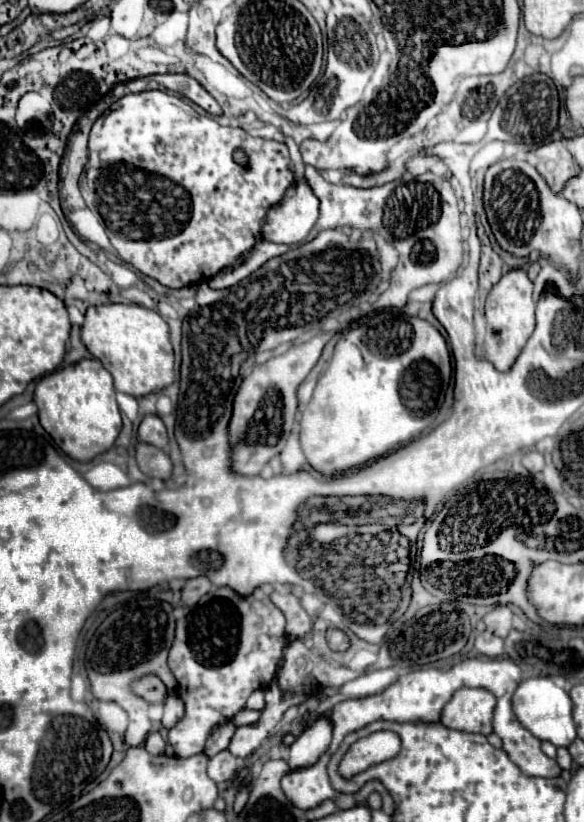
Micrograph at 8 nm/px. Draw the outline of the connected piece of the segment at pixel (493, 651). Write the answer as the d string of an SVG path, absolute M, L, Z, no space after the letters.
M483 631L475 639L475 651L485 655L485 657L499 657L503 653L503 639L489 633L489 631Z

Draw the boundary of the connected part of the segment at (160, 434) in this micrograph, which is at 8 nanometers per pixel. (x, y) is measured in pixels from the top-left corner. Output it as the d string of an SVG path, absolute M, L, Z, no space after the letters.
M145 415L141 425L139 425L139 439L155 445L155 447L165 447L167 445L167 429L161 421L159 415Z

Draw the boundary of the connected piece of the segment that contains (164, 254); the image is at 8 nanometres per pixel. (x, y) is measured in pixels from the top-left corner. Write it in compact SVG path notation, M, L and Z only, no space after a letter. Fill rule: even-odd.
M159 89L157 91L143 91L143 93L129 93L109 107L107 115L103 117L103 123L101 123L101 119L97 119L93 123L93 129L89 135L89 159L87 159L85 169L81 173L81 179L79 179L79 189L81 189L81 195L87 203L87 207L95 209L101 215L103 225L105 225L105 233L107 233L113 249L119 253L119 257L125 263L131 263L143 275L157 279L161 285L165 285L169 289L181 289L181 287L187 287L193 283L209 281L221 269L229 267L243 253L247 253L255 245L257 237L261 235L261 225L263 225L263 219L267 215L267 209L271 205L275 205L277 201L281 201L281 197L285 195L289 185L295 181L293 171L291 171L289 151L283 143L261 139L261 137L251 137L247 131L243 131L239 127L225 127L214 119L215 116L217 115L200 115L181 97L169 95L169 93L159 91ZM237 149L245 151L247 165L239 165L235 161Z

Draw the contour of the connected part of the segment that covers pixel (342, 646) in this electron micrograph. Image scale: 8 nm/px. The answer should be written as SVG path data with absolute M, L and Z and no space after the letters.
M335 627L327 629L327 643L333 651L339 651L339 653L345 653L351 647L351 641L349 641L347 633L341 631L341 629L335 629Z

